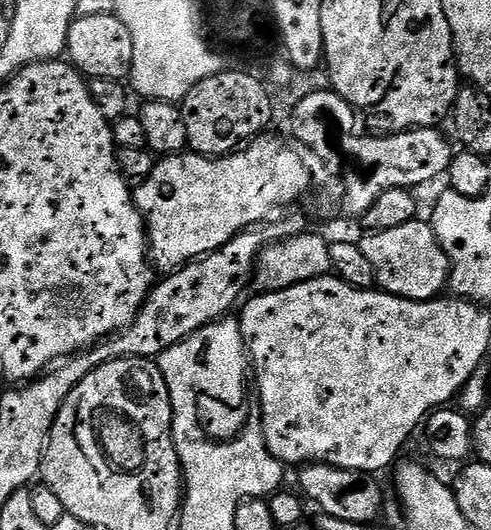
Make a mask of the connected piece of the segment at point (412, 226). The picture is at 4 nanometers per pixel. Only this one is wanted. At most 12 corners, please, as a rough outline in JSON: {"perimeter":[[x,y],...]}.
{"perimeter":[[416,218],[361,240],[375,283],[433,300],[451,278],[435,229]]}

